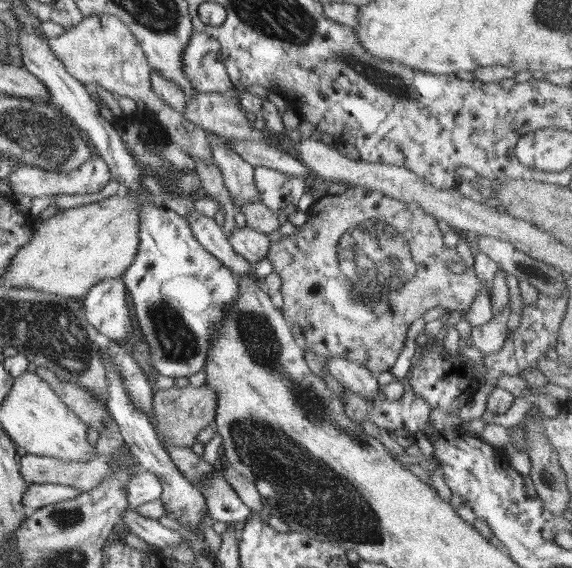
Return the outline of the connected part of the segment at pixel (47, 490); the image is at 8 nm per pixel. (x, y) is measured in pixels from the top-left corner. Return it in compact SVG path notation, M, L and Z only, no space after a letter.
M30 484L27 486L20 505L22 505L22 515L28 516L34 511L70 499L74 499L80 491L74 486L65 486L58 484Z

